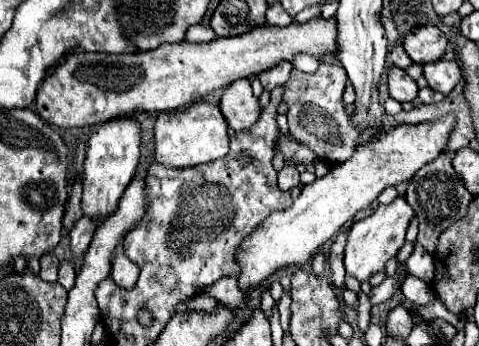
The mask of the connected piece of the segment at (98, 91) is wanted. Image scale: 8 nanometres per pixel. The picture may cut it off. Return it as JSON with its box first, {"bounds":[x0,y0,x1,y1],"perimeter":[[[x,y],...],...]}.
{"bounds":[36,18,336,128],"perimeter":[[[312,18],[304,24],[292,22],[284,28],[264,24],[248,34],[214,38],[206,44],[164,44],[148,52],[132,54],[70,52],[40,84],[36,112],[58,128],[84,128],[102,124],[116,116],[130,116],[138,110],[180,110],[234,80],[258,76],[282,60],[292,62],[296,54],[310,54],[316,58],[326,54],[336,56],[336,36],[336,18]]]}

